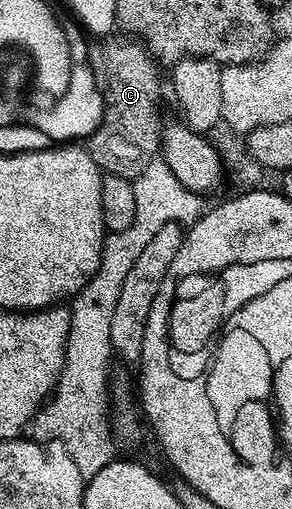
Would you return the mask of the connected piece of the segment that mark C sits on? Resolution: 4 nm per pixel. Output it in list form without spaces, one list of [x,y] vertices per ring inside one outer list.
[[[120,36],[104,39],[105,55],[101,58],[100,77],[103,79],[105,111],[102,114],[101,126],[88,139],[87,149],[92,154],[97,165],[105,174],[114,174],[120,178],[135,179],[151,160],[158,157],[161,148],[163,121],[161,122],[161,73],[159,65],[152,52],[145,47],[144,42],[132,36]]]

